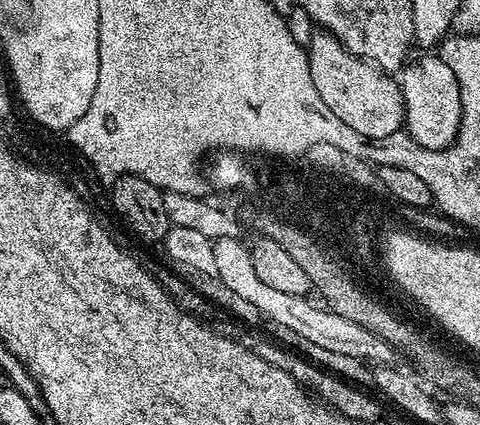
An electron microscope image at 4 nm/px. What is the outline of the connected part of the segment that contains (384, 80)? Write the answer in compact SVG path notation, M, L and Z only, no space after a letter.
M316 30L310 43L307 43L307 60L309 61L310 80L317 88L321 101L329 106L345 125L352 126L357 133L362 135L385 135L391 134L404 126L406 120L406 107L402 84L382 67L378 67L371 60L353 54L345 49L344 45L335 35L325 30Z

